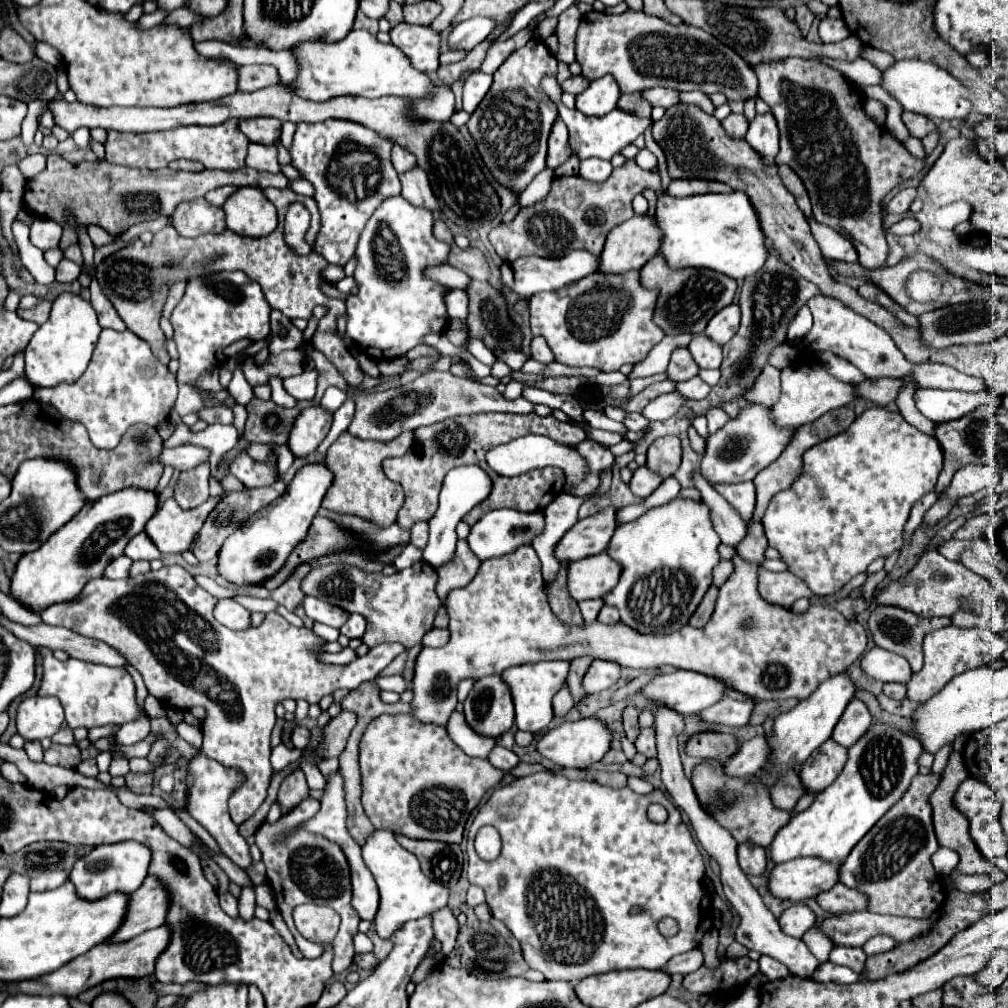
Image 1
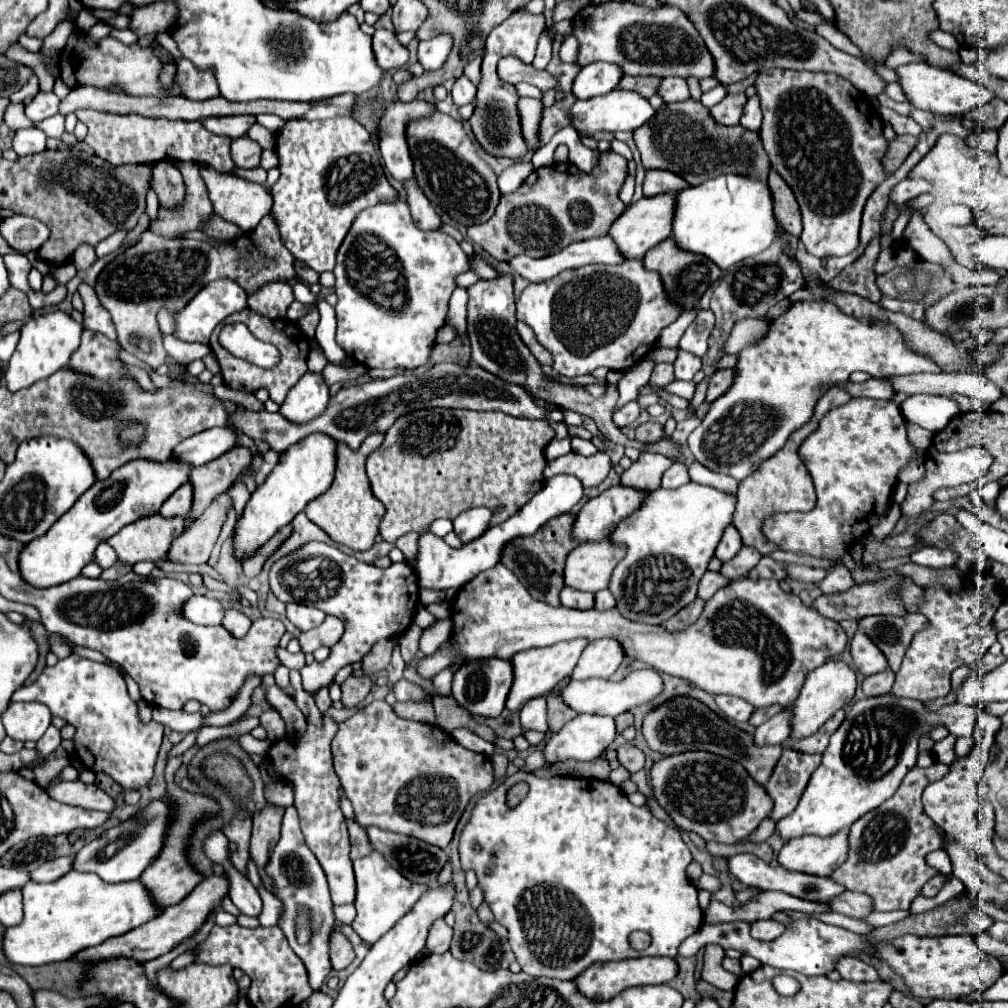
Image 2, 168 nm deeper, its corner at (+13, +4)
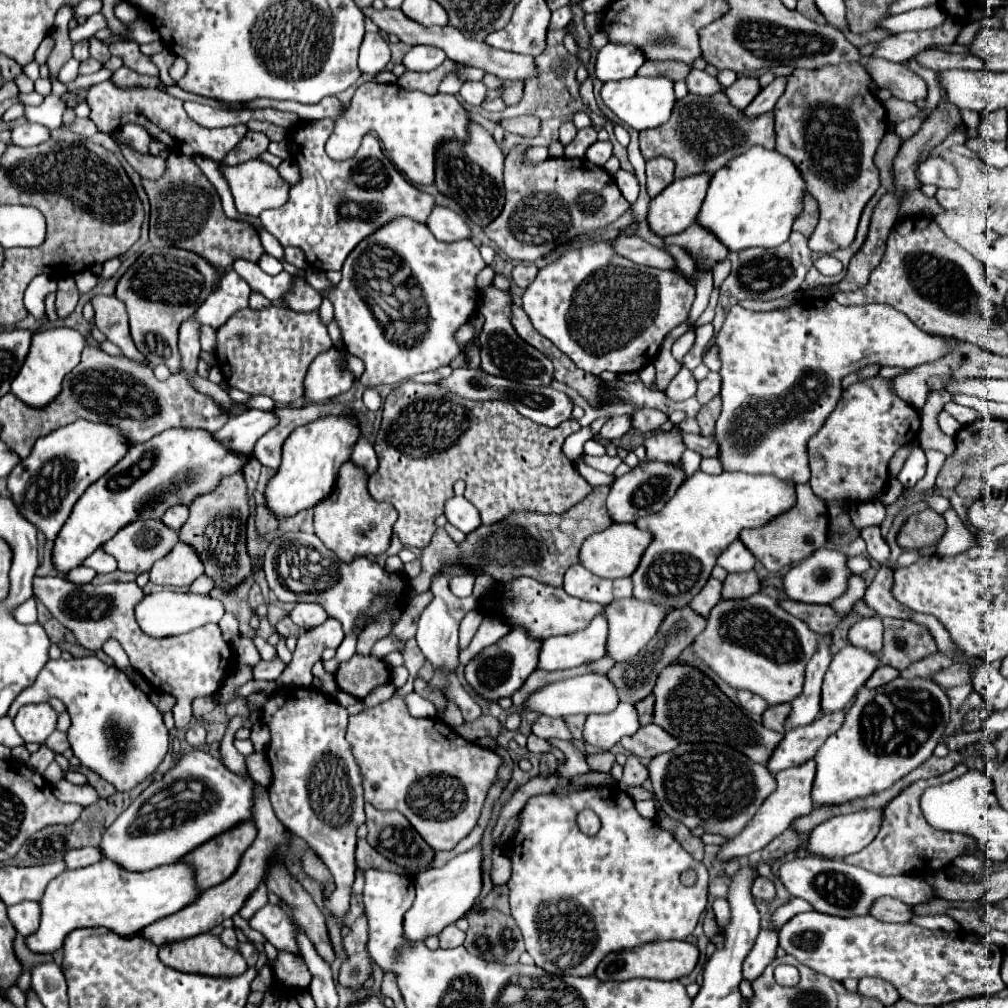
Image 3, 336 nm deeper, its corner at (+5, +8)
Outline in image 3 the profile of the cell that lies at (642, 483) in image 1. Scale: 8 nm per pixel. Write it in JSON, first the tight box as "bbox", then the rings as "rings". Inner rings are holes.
{"bbox":[645,425,685,463],"rings":[[[673,425],[671,431],[667,433],[657,433],[645,439],[645,449],[647,449],[647,459],[657,459],[663,463],[677,463],[685,451],[683,443],[683,431],[679,425]]]}

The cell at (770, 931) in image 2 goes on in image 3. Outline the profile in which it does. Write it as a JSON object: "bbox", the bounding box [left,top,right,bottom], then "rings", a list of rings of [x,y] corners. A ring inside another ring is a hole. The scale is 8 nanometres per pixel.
{"bbox":[743,929,777,983],"rings":[[[761,929],[751,953],[743,963],[743,979],[753,983],[765,971],[765,967],[775,959],[775,949],[777,949],[777,931]]]}

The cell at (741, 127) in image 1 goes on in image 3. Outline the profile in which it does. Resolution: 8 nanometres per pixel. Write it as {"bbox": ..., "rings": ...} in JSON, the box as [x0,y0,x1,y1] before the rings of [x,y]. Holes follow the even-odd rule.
{"bbox":[725,75,761,109],"rings":[[[739,75],[737,81],[725,89],[725,95],[729,97],[729,101],[737,107],[737,109],[745,109],[755,95],[761,91],[759,79],[757,77],[747,77],[747,75]]]}

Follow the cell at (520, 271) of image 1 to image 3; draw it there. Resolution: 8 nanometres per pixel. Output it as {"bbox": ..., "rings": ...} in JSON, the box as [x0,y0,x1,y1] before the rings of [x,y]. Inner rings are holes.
{"bbox":[615,235,677,271],"rings":[[[619,235],[615,241],[615,249],[623,257],[627,257],[639,265],[647,265],[647,267],[655,267],[655,269],[667,269],[667,271],[673,271],[677,267],[677,261],[673,259],[673,255],[669,251],[657,249],[639,237]]]}

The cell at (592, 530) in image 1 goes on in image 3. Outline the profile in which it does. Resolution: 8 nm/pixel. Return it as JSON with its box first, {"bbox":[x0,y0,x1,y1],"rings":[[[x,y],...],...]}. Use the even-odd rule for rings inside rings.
{"bbox":[607,461,687,523],"rings":[[[643,461],[639,463],[635,469],[631,469],[627,475],[617,477],[609,497],[607,497],[607,509],[609,515],[615,523],[633,523],[639,517],[645,517],[649,513],[659,513],[665,503],[673,497],[673,493],[677,493],[677,489],[681,487],[681,483],[687,479],[681,463],[673,463],[673,465],[665,465],[661,461]]]}

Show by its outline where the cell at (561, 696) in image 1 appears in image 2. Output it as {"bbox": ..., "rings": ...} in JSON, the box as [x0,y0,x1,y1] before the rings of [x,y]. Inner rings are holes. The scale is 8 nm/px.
{"bbox":[521,697,547,733],"rings":[[[535,697],[523,705],[521,727],[535,729],[541,733],[547,731],[547,701],[545,701],[545,697]]]}

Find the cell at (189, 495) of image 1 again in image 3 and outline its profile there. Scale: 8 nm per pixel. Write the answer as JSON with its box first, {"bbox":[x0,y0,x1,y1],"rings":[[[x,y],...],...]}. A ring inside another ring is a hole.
{"bbox":[163,505,189,529],"rings":[[[179,505],[179,507],[171,507],[165,515],[163,515],[163,523],[171,529],[181,529],[181,525],[187,521],[189,515],[189,507]]]}

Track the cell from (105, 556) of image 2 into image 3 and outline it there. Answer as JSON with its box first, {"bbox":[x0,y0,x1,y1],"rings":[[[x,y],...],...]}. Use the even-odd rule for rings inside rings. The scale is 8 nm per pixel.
{"bbox":[83,549,117,573],"rings":[[[97,549],[93,555],[89,555],[83,561],[83,565],[95,569],[97,573],[113,573],[117,569],[117,561],[111,555],[107,555],[103,549]]]}

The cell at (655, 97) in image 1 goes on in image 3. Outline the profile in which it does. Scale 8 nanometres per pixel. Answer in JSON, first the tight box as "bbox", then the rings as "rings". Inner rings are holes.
{"bbox":[687,69,721,95],"rings":[[[693,69],[687,77],[687,87],[689,87],[689,93],[695,93],[695,95],[715,95],[721,91],[721,83],[717,81],[717,77],[709,75],[707,71],[699,71],[699,69]]]}

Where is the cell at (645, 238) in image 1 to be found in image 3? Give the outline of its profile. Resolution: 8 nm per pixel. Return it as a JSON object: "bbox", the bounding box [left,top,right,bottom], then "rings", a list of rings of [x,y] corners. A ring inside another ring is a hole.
{"bbox":[647,173,711,237],"rings":[[[699,173],[693,177],[675,179],[661,195],[657,195],[647,213],[651,231],[659,237],[675,235],[697,221],[711,175]]]}

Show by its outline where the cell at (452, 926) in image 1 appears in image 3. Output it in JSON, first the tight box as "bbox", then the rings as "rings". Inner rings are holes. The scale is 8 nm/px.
{"bbox":[439,925,465,949],"rings":[[[447,925],[441,933],[439,933],[439,939],[441,939],[441,947],[447,949],[447,947],[459,947],[463,945],[465,941],[465,933],[459,931],[455,925]]]}

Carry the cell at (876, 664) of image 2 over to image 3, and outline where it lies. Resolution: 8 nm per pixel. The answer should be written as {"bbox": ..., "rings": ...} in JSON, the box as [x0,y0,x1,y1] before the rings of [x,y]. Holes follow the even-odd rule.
{"bbox":[849,617,883,655],"rings":[[[867,617],[867,619],[857,621],[849,629],[849,641],[851,641],[851,645],[865,647],[865,649],[873,651],[875,655],[879,655],[881,647],[883,647],[883,623],[881,623],[881,619]]]}

